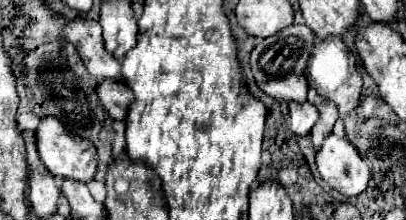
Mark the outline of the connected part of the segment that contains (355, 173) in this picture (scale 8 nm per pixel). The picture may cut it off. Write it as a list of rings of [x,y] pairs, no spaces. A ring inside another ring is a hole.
[[[330,135],[316,155],[322,179],[346,197],[360,195],[370,181],[370,167],[346,139]]]

